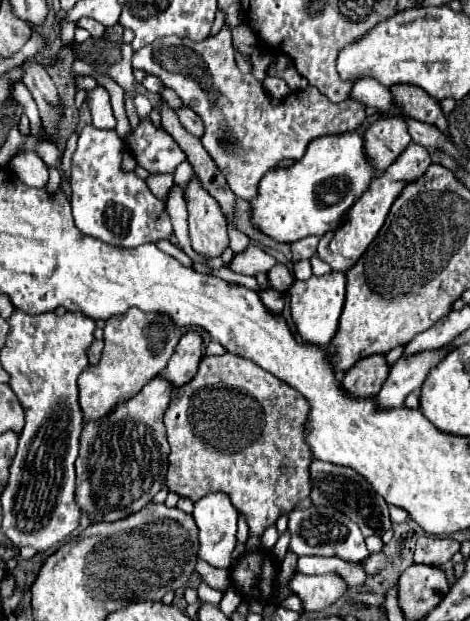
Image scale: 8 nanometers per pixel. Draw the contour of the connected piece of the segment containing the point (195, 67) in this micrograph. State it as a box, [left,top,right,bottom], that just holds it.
[131,26,365,200]

